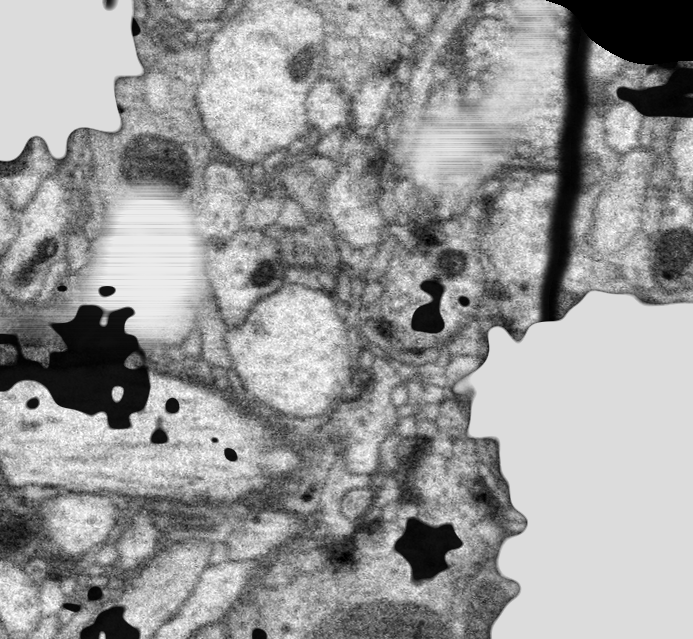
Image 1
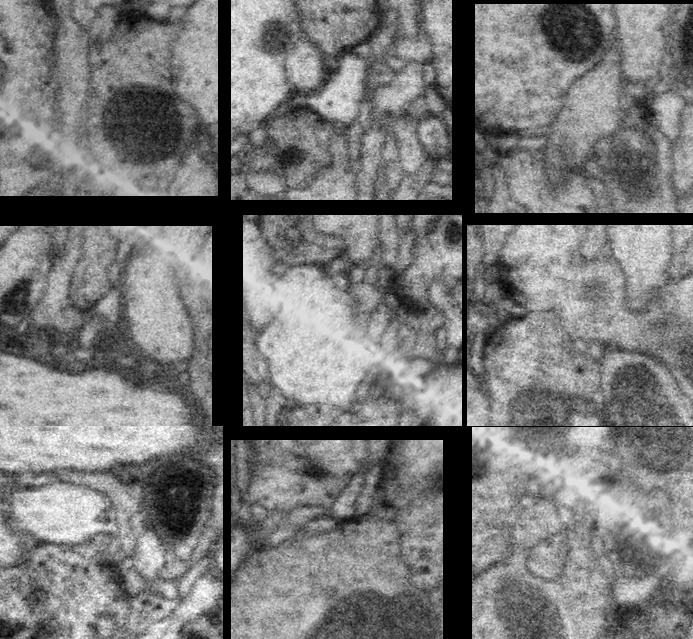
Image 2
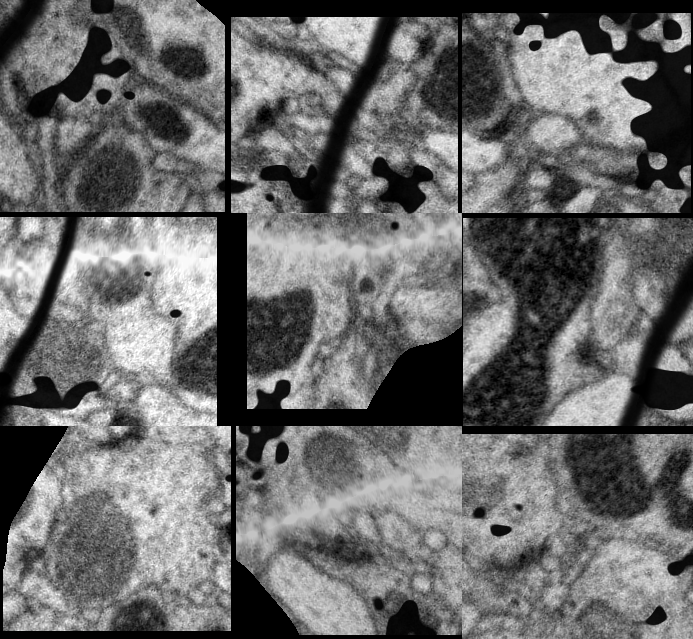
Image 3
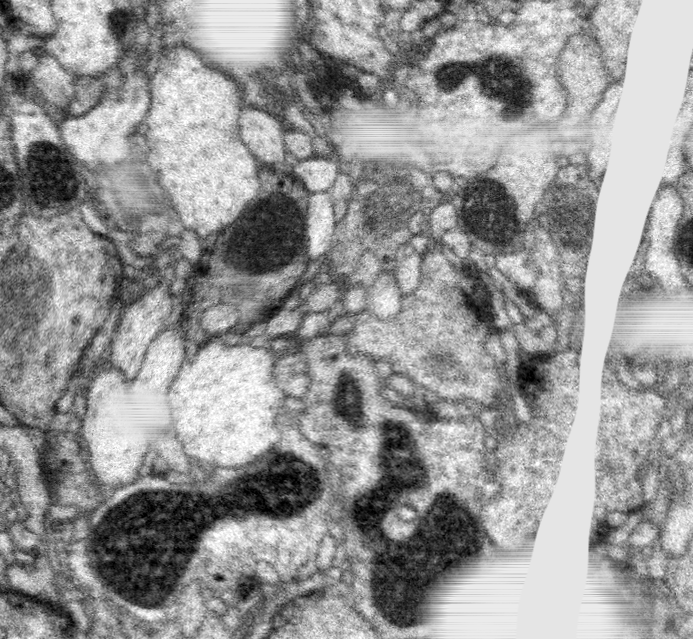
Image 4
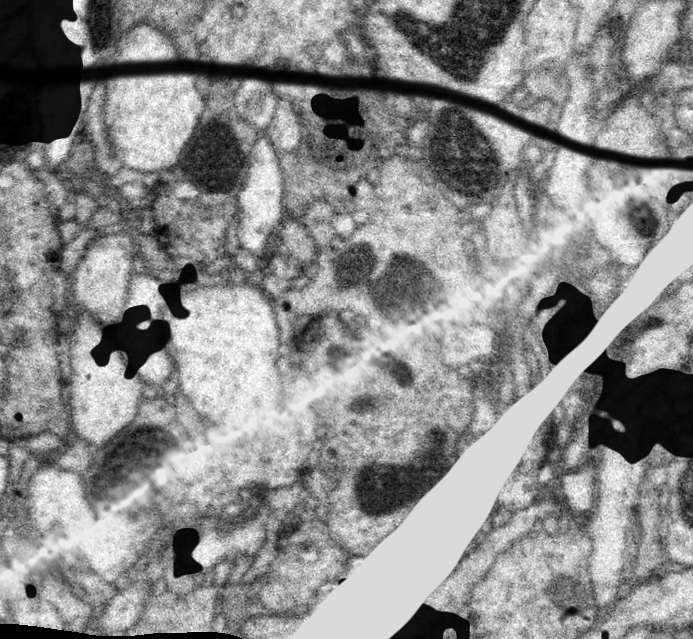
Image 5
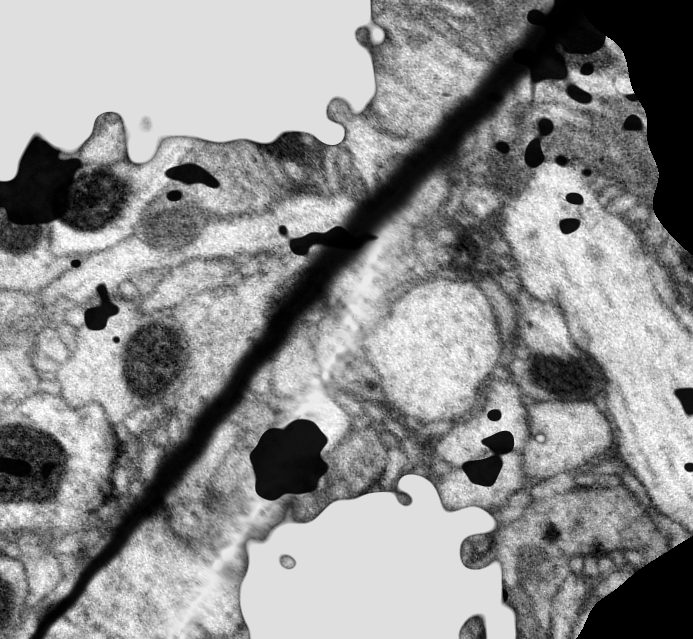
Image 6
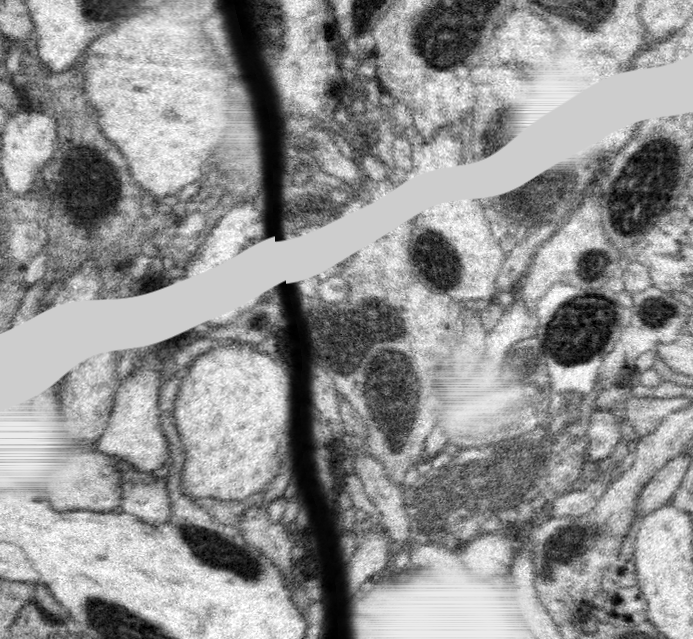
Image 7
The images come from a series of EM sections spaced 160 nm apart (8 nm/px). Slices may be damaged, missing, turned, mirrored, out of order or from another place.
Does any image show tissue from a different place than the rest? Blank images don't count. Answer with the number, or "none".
none

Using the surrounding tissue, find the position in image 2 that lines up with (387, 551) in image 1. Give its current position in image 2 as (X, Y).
(382, 541)

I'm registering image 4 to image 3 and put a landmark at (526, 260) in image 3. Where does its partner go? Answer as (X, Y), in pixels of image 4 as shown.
(161, 542)

